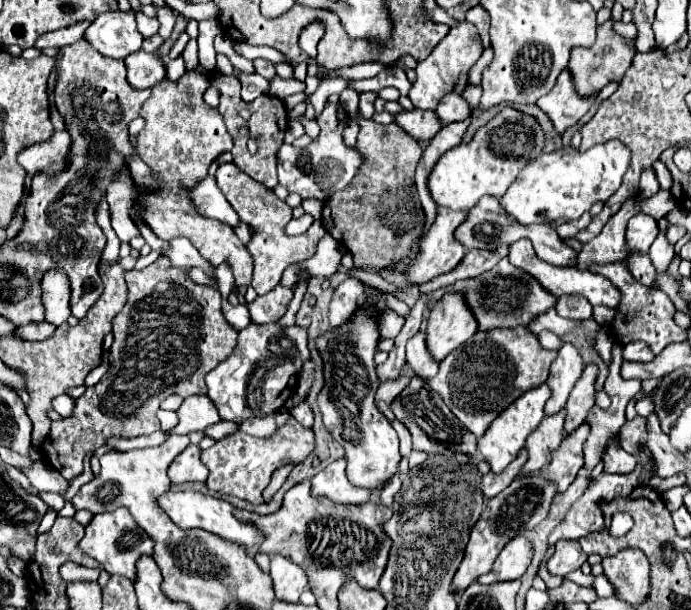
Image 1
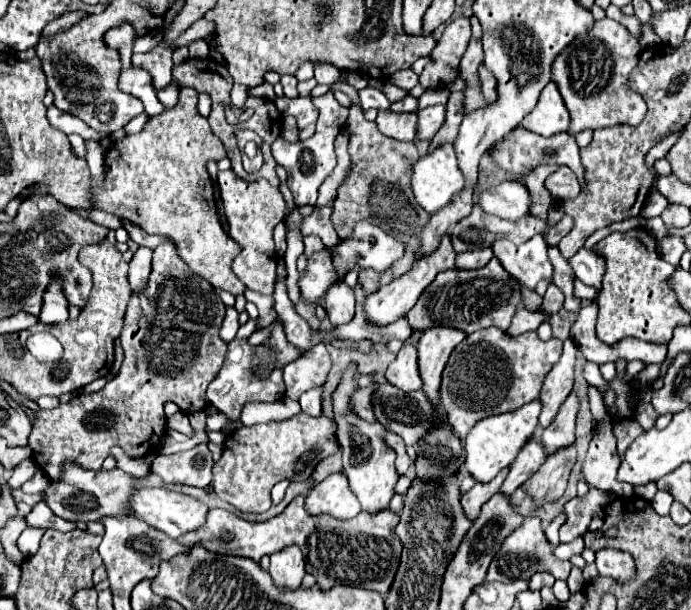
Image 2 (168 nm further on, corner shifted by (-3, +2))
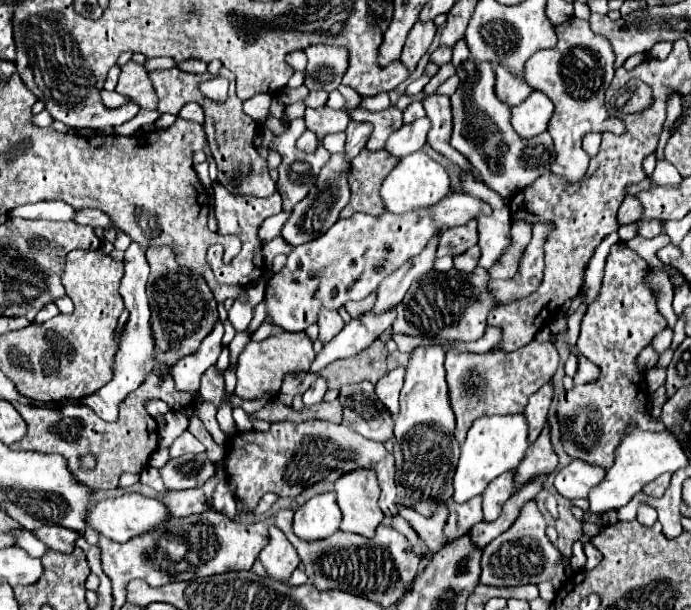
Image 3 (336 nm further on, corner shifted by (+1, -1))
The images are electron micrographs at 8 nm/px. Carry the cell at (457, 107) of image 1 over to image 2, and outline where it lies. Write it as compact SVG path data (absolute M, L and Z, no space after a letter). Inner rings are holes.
M430 106L430 108L418 110L416 138L418 140L432 140L444 122L444 116L446 116L446 106Z

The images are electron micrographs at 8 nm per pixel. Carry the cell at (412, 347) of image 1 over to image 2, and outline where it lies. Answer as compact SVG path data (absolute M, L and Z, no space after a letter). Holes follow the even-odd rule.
M412 344L402 346L396 360L386 370L386 380L402 392L414 392L422 388L422 378L418 374L418 354Z

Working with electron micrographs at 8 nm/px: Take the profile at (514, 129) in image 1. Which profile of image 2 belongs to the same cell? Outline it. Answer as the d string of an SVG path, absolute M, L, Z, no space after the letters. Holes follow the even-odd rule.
M452 144L438 146L412 164L410 188L414 200L430 214L446 206L464 188L464 176L456 164Z

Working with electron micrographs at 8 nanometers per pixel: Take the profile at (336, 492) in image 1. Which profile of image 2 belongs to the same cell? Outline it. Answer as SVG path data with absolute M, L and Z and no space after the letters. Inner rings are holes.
M330 474L326 480L316 484L308 494L304 508L310 516L328 514L338 520L350 520L360 514L360 504L348 488L344 474Z

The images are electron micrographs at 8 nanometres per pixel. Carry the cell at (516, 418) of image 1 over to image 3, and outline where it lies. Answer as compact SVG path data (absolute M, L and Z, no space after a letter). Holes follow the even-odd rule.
M522 413L492 415L492 417L476 419L466 435L466 441L462 443L460 461L458 461L456 475L454 475L454 497L452 499L458 503L464 503L480 495L492 479L518 467L526 447L528 447L528 421Z

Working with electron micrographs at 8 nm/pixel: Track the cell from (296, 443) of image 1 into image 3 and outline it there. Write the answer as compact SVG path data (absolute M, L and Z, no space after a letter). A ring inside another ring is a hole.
M310 419L304 423L278 421L278 423L272 423L272 427L266 433L262 433L262 431L236 433L234 437L228 439L228 451L224 457L224 465L226 465L226 475L228 475L228 487L234 493L234 497L242 503L244 511L248 511L248 513L252 513L258 507L260 497L268 491L272 491L280 497L296 497L306 487L310 487L322 479L336 481L338 475L344 475L346 471L354 471L354 467L374 467L376 469L378 483L382 487L380 507L386 517L398 513L398 509L396 509L396 481L394 481L394 475L396 475L394 455L388 453L382 443L364 439L362 435L350 431L350 427L346 427L346 425L336 425L336 423L320 421L320 419Z

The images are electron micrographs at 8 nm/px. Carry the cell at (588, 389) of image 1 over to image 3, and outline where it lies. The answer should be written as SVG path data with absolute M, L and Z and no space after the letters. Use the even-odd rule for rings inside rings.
M546 425L540 437L534 443L530 443L530 447L526 449L526 457L516 469L516 487L528 483L534 475L552 473L556 465L558 465L558 455L550 441L550 425Z

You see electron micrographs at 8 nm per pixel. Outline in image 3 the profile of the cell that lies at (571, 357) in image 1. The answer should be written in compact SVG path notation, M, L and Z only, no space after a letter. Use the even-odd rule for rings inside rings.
M548 381L534 395L530 395L530 401L524 409L524 415L530 425L530 441L534 441L542 431L542 427L548 419L548 409L550 409L552 397L554 397L554 383L552 381Z

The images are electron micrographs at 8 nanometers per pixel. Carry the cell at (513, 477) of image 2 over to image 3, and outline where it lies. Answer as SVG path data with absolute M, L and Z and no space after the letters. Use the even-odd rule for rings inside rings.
M506 471L498 479L494 479L484 491L484 501L482 501L484 519L494 521L512 493L514 493L514 471Z

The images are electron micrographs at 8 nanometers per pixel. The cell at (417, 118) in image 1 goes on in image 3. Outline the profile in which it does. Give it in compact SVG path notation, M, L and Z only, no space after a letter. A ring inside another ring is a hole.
M388 107L388 109L378 111L378 113L372 113L372 111L366 111L366 109L356 109L356 111L350 113L350 119L370 121L374 125L374 133L366 143L366 147L370 151L384 149L388 137L402 127L402 111L398 111L396 107Z

